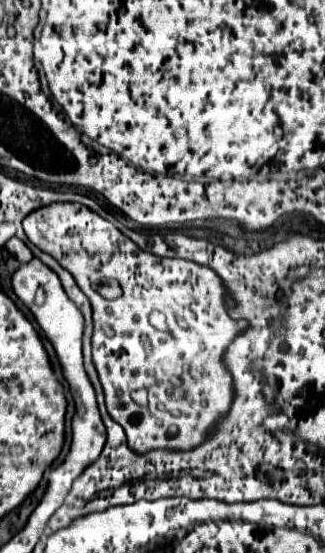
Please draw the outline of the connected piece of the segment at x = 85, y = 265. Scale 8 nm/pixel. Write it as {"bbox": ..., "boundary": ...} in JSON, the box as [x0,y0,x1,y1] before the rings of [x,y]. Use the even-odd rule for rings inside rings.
{"bbox":[22,203,248,455],"boundary":[[[50,203],[50,205],[44,205],[40,209],[34,209],[30,215],[24,217],[22,221],[24,225],[24,233],[26,237],[30,239],[30,243],[34,243],[38,249],[42,249],[44,253],[50,253],[66,271],[70,271],[70,275],[76,279],[78,287],[84,291],[84,295],[90,299],[92,303],[92,319],[94,319],[94,335],[92,335],[92,359],[94,359],[94,365],[96,365],[96,371],[98,371],[98,377],[100,377],[100,383],[104,387],[104,395],[106,395],[106,407],[108,407],[108,413],[114,421],[118,421],[118,425],[122,425],[122,429],[126,431],[126,437],[128,437],[128,447],[138,453],[138,455],[144,455],[144,453],[150,453],[154,449],[168,449],[168,451],[190,451],[190,449],[196,449],[196,445],[202,445],[216,429],[216,425],[228,415],[230,407],[232,407],[232,397],[234,397],[234,383],[232,383],[232,373],[228,371],[228,367],[224,365],[224,353],[228,351],[228,345],[230,341],[234,341],[234,337],[238,333],[244,333],[244,329],[248,327],[248,321],[240,319],[240,321],[234,321],[228,311],[230,311],[230,301],[226,299],[226,287],[224,287],[224,281],[212,273],[212,269],[204,267],[204,265],[198,265],[194,261],[188,261],[188,259],[166,259],[166,257],[158,257],[158,255],[152,255],[148,251],[142,251],[134,241],[130,241],[126,235],[122,235],[116,227],[112,227],[112,223],[108,223],[106,219],[102,219],[98,213],[94,213],[92,209],[88,209],[86,205],[80,205],[80,203]],[[102,279],[118,279],[120,281],[120,287],[122,287],[122,297],[114,299],[114,301],[108,301],[104,297],[100,297],[100,293],[92,287],[96,283],[100,283]],[[152,311],[162,311],[166,315],[166,331],[160,331],[160,329],[146,329],[146,323],[150,325],[148,321],[148,315]],[[146,387],[148,389],[148,405],[146,407],[140,407],[138,403],[134,403],[134,399],[130,397],[136,389],[142,389]]]}

